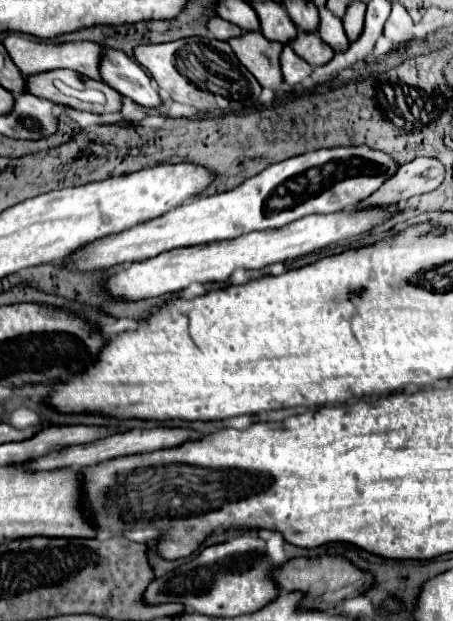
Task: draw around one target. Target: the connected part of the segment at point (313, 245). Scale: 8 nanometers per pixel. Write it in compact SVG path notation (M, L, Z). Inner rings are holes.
M360 207L336 211L334 215L306 215L298 219L298 223L288 223L280 229L270 231L254 231L250 235L242 235L238 239L224 239L214 243L202 243L192 247L170 249L150 259L142 259L120 267L108 277L106 291L122 297L122 299L144 299L144 297L160 297L166 293L176 293L186 289L192 283L208 283L208 281L228 281L236 267L244 269L262 269L276 261L296 259L308 253L314 253L330 243L338 243L342 239L350 239L354 235L366 233L396 215L398 207Z

